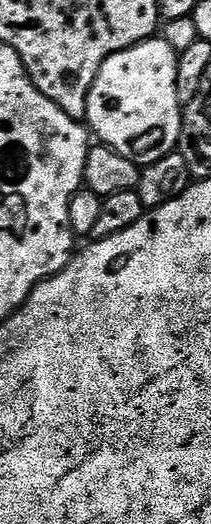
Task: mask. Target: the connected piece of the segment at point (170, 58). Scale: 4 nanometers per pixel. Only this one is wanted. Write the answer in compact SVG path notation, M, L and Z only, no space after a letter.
M152 38L113 54L101 66L87 99L86 127L100 136L106 147L117 150L140 166L157 162L165 154L176 151L179 147L179 135L183 129L183 108L177 98L177 62L179 53L162 38Z

